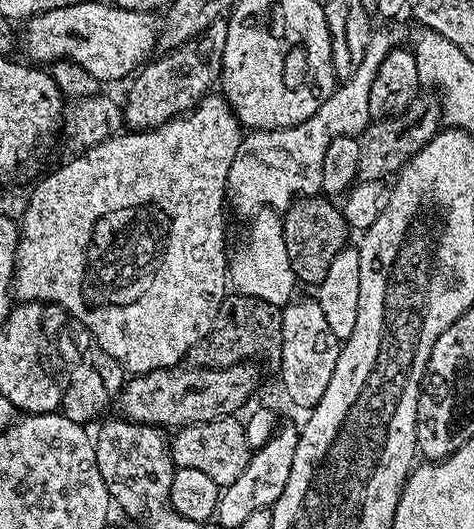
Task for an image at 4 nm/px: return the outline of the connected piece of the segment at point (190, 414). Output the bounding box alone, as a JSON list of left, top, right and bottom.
[116,363,258,427]

